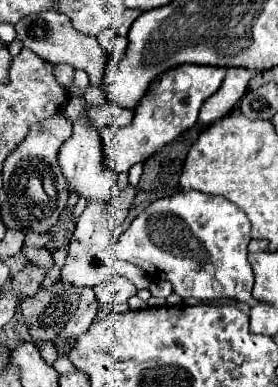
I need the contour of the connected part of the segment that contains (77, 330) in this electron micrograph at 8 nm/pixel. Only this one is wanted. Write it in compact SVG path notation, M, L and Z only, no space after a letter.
M83 287L79 290L79 307L77 307L75 315L71 317L71 321L69 321L69 323L59 331L59 335L51 341L53 345L57 345L57 343L61 343L61 341L75 341L79 335L83 335L83 333L89 329L93 317L95 317L97 311L99 311L99 305L97 305L97 301L95 301L93 289L91 289L91 287Z

